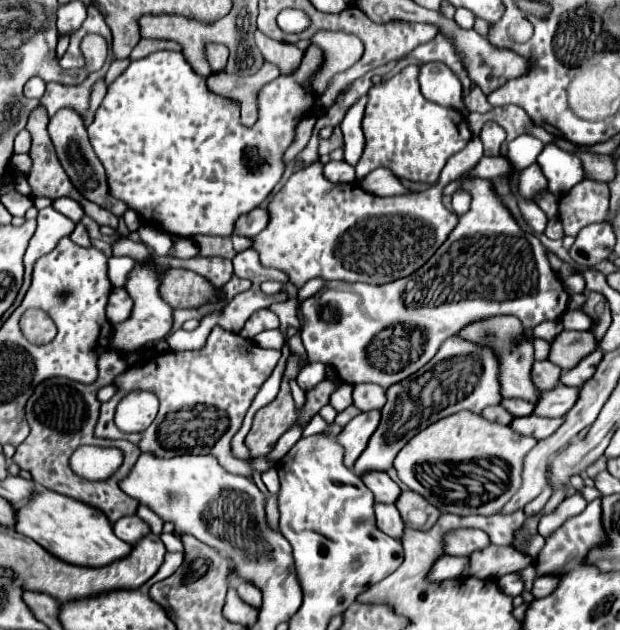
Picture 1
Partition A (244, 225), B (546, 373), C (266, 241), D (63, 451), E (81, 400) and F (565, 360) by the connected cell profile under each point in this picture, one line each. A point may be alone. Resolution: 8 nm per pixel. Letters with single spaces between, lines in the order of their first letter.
A
B
C
D E
F

